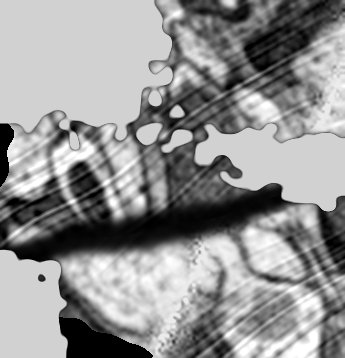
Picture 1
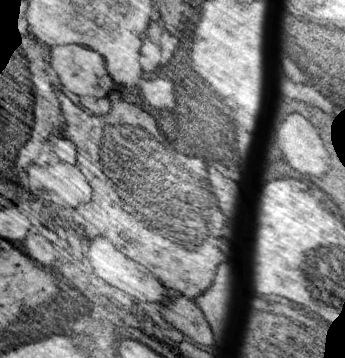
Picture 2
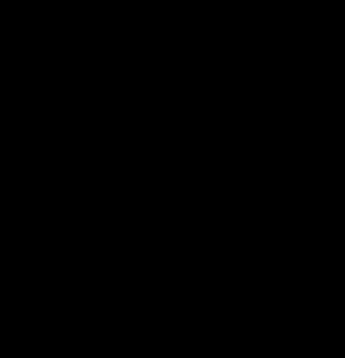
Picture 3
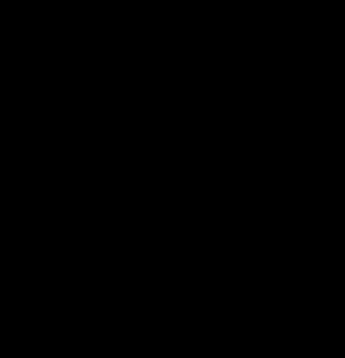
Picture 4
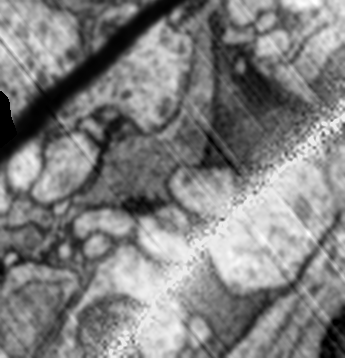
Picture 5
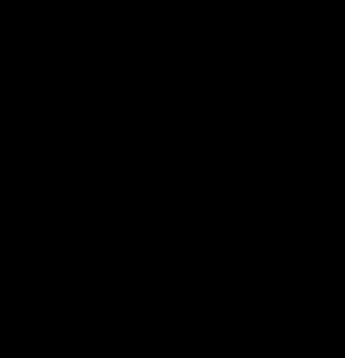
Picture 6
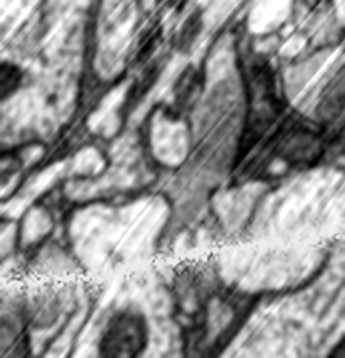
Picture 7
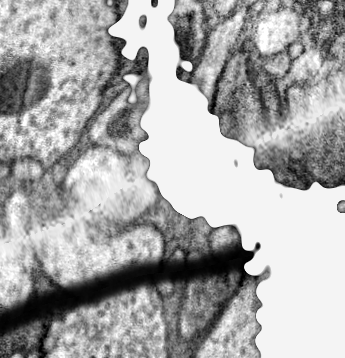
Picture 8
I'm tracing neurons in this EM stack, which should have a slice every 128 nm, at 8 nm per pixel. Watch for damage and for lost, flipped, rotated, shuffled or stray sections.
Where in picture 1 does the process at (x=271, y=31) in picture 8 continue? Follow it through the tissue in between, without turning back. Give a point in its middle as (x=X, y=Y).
(x=269, y=253)

